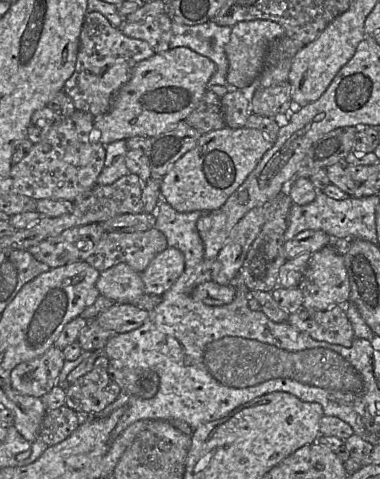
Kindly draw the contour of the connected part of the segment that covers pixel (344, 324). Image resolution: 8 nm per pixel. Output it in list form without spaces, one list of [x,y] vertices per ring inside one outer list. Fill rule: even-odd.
[[[336,305],[317,311],[301,308],[289,315],[287,323],[313,339],[350,347],[355,339],[345,306]]]

